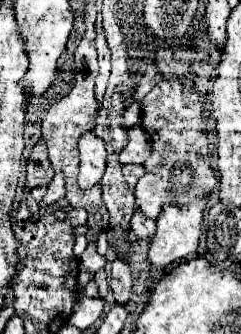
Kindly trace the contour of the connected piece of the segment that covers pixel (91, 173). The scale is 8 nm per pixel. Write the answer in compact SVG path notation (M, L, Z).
M86 131L78 143L80 149L80 173L78 173L78 187L90 189L102 179L106 169L106 147L100 137Z

